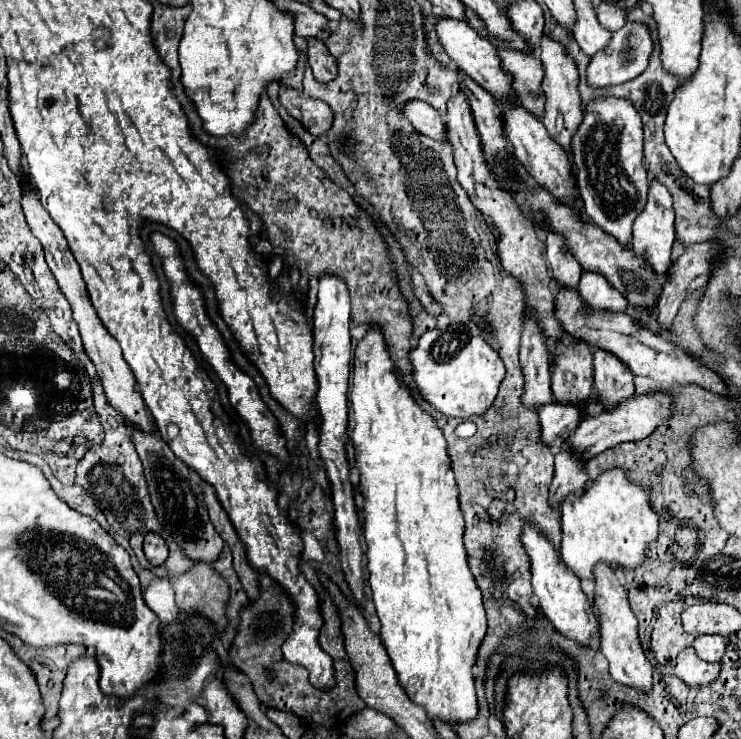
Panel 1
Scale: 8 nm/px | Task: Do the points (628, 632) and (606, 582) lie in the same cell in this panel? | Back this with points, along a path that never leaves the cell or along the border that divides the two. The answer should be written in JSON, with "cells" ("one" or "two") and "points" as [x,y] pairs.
{"cells":"one","points":[[611,610]]}

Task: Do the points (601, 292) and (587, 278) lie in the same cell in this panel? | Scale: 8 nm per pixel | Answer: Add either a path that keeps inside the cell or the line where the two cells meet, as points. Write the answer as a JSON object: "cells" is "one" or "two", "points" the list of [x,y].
{"cells":"one","points":[[601,290]]}

